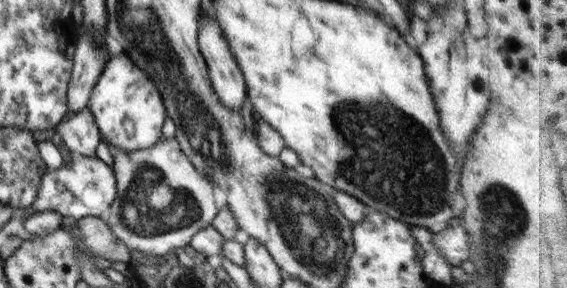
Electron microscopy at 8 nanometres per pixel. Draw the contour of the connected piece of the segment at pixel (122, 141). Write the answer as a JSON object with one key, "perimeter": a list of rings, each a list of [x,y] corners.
{"perimeter":[[[126,53],[111,56],[104,66],[98,81],[91,91],[91,99],[88,107],[92,110],[94,123],[100,131],[102,141],[106,141],[112,150],[122,151],[122,153],[134,153],[154,147],[163,139],[164,123],[167,119],[167,111],[156,84],[149,78],[149,75],[134,65],[132,59],[128,59]]]}

